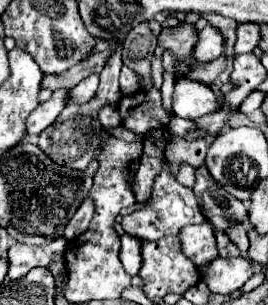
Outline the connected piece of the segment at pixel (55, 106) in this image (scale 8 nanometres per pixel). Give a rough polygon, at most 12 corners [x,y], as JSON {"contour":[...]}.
{"contour":[[67,90],[39,104],[25,120],[23,140],[39,136],[65,108]]}

